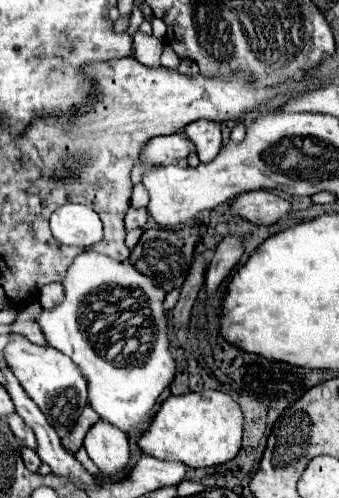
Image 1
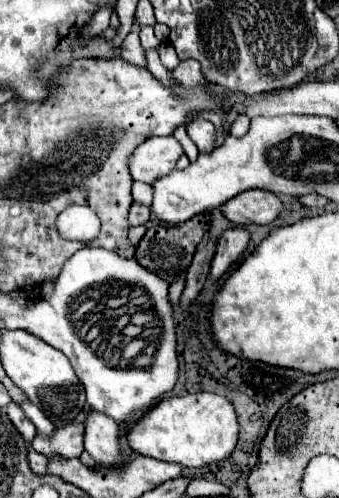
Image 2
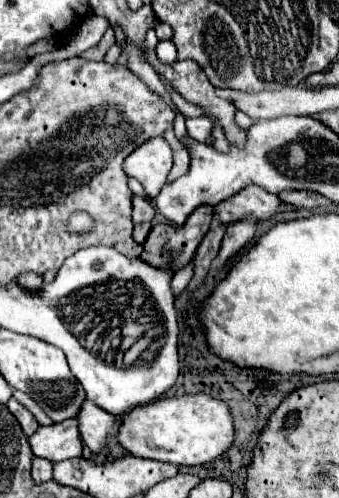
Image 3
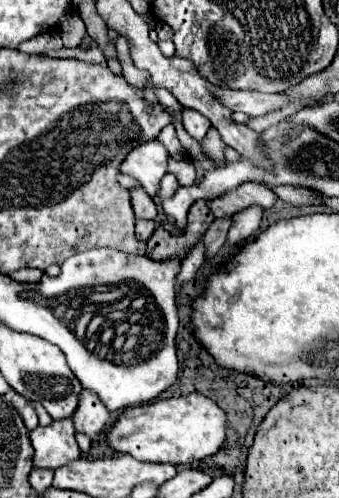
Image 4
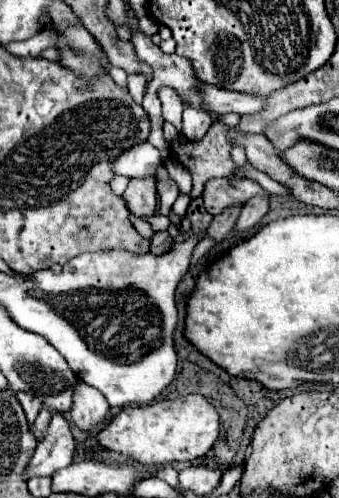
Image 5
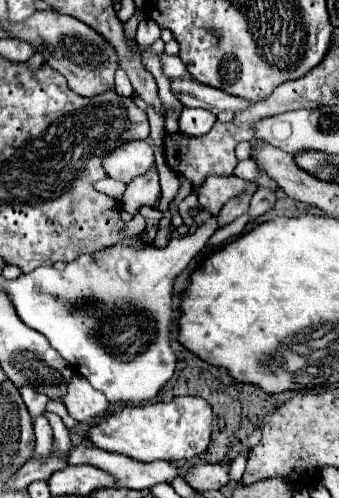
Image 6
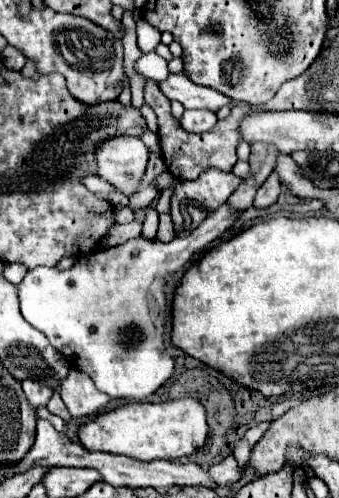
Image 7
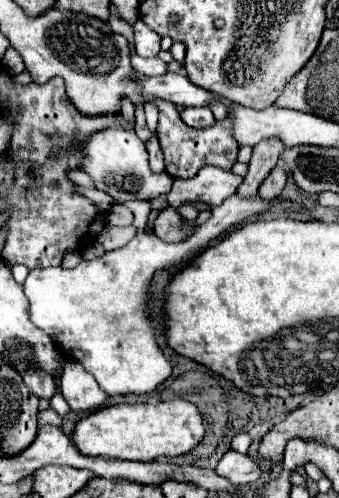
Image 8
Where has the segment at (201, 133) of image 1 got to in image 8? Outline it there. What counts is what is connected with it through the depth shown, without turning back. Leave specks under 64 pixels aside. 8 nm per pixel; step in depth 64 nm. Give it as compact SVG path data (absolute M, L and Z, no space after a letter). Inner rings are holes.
M200 106L200 108L184 108L182 110L182 120L190 128L208 128L208 126L212 126L216 122L214 114L206 106Z

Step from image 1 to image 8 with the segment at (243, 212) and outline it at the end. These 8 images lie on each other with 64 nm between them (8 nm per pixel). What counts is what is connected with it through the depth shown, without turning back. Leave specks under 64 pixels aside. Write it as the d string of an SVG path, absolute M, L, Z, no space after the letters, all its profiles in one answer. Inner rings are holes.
M204 166L198 176L190 180L174 180L168 198L172 208L180 208L186 202L202 202L208 206L220 206L222 200L238 190L238 176L216 166Z

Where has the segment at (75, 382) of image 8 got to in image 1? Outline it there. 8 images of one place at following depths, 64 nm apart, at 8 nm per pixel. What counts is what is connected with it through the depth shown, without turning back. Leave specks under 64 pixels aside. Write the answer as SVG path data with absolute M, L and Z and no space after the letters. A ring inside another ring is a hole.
M102 418L88 430L84 448L104 476L118 476L128 466L130 452L126 434Z

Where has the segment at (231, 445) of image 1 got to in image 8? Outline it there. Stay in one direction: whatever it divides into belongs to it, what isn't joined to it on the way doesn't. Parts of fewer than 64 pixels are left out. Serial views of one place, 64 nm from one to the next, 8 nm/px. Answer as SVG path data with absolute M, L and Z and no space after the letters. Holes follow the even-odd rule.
M168 400L158 404L116 404L100 408L76 424L72 442L84 456L152 462L158 456L178 456L190 452L202 436L204 424L198 408L188 400Z

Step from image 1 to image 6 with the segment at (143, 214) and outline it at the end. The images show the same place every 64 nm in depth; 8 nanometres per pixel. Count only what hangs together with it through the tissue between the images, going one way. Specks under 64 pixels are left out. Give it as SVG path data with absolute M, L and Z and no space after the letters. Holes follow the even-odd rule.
M152 166L146 174L138 176L132 184L126 186L124 198L122 198L122 208L126 212L138 214L142 206L156 206L160 198L160 182L158 182L158 170Z

